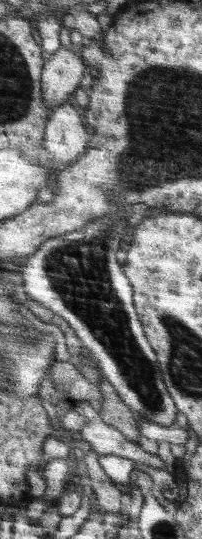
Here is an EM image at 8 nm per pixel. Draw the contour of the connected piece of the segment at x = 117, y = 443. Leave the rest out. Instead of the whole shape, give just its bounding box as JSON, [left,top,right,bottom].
[70,400,165,469]

